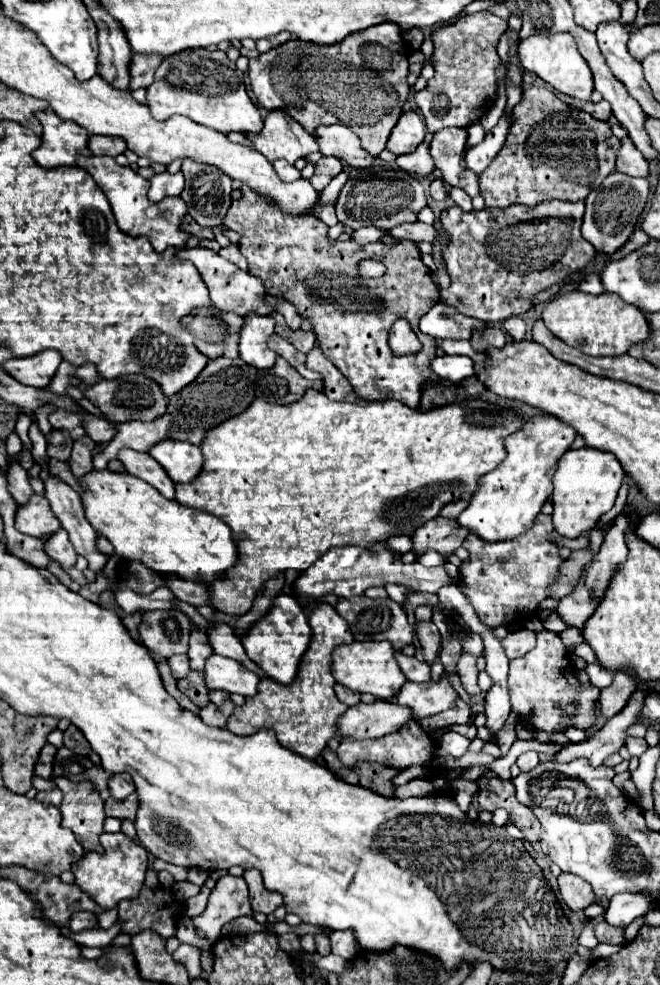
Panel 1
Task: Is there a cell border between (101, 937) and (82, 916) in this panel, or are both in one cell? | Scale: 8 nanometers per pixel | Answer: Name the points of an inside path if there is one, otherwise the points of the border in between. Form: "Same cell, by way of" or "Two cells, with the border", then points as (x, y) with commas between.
Two cells, with the border (69, 926), (71, 931), (75, 933), (83, 932), (98, 927)

